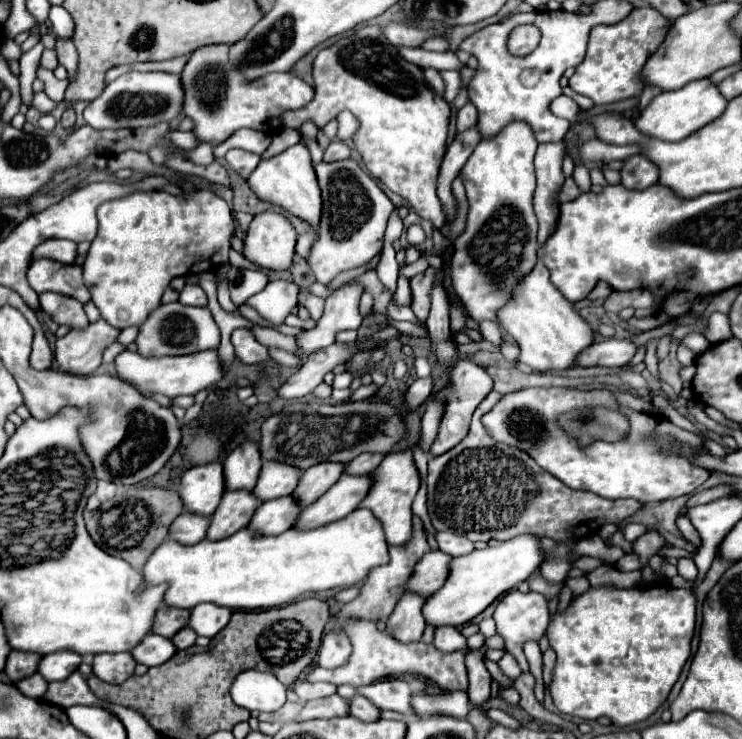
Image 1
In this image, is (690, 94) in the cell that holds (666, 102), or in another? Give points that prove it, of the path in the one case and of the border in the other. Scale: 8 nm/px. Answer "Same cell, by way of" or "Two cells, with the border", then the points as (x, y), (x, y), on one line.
Same cell, by way of (678, 99)

